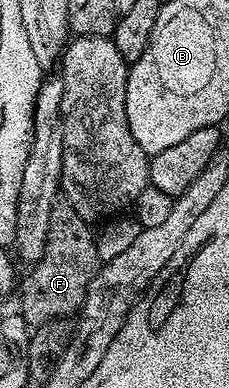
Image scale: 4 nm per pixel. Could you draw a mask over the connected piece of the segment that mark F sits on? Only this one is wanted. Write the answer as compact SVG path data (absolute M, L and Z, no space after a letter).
M67 201L56 202L50 213L50 231L46 233L46 249L39 261L29 270L32 272L25 279L23 276L18 287L21 311L19 314L22 316L23 322L29 325L39 325L49 323L52 319L72 317L84 306L84 298L88 292L90 281L94 281L96 272L102 266L102 261L98 257L98 249L96 248L96 235L88 227L91 227L89 220L81 217Z

